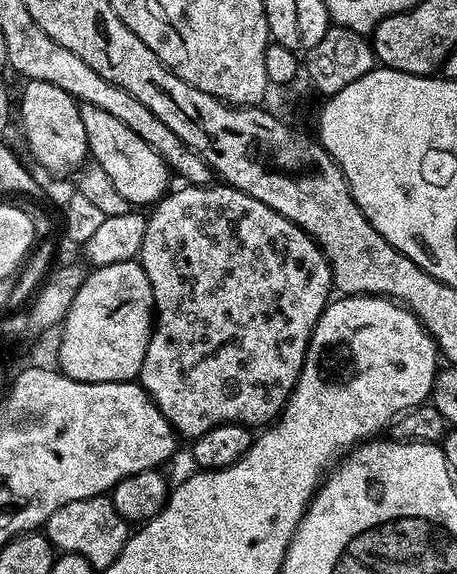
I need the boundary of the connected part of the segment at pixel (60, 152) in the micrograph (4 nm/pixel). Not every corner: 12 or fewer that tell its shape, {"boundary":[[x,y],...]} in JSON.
{"boundary":[[27,80],[18,123],[48,171],[89,158],[80,104],[50,81]]}

